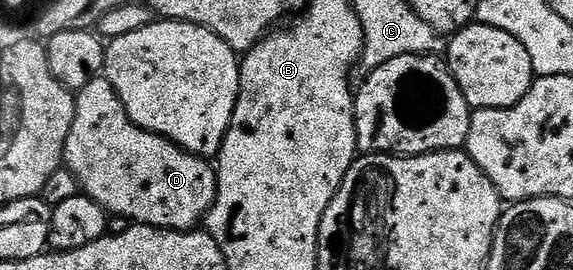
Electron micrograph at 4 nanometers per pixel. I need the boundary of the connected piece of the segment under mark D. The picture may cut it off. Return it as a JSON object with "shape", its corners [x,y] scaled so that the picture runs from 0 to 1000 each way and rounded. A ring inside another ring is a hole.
{"shape":[[[180,281],[161,289],[143,333],[133,337],[131,348],[131,444],[124,459],[124,489],[117,504],[117,533],[113,537],[112,611],[131,652],[140,715],[150,719],[159,741],[166,741],[166,756],[173,756],[183,774],[185,793],[202,800],[213,793],[223,819],[232,830],[250,837],[274,837],[281,852],[333,852],[339,848],[363,793],[373,748],[379,741],[379,633],[360,589],[328,570],[319,548],[307,541],[304,526],[297,526],[293,511],[264,493],[262,481],[243,474],[229,444],[229,430],[222,430],[222,415],[215,400],[215,385],[208,370],[208,356],[201,341],[201,326],[194,326],[194,311]]]}

